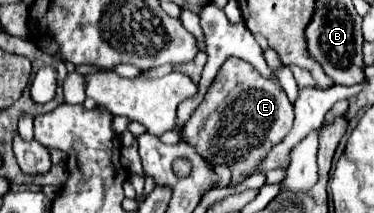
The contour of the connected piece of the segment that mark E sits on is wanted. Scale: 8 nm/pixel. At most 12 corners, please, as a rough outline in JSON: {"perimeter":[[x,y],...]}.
{"perimeter":[[230,57],[184,141],[232,169],[230,185],[286,137],[278,83]]}

